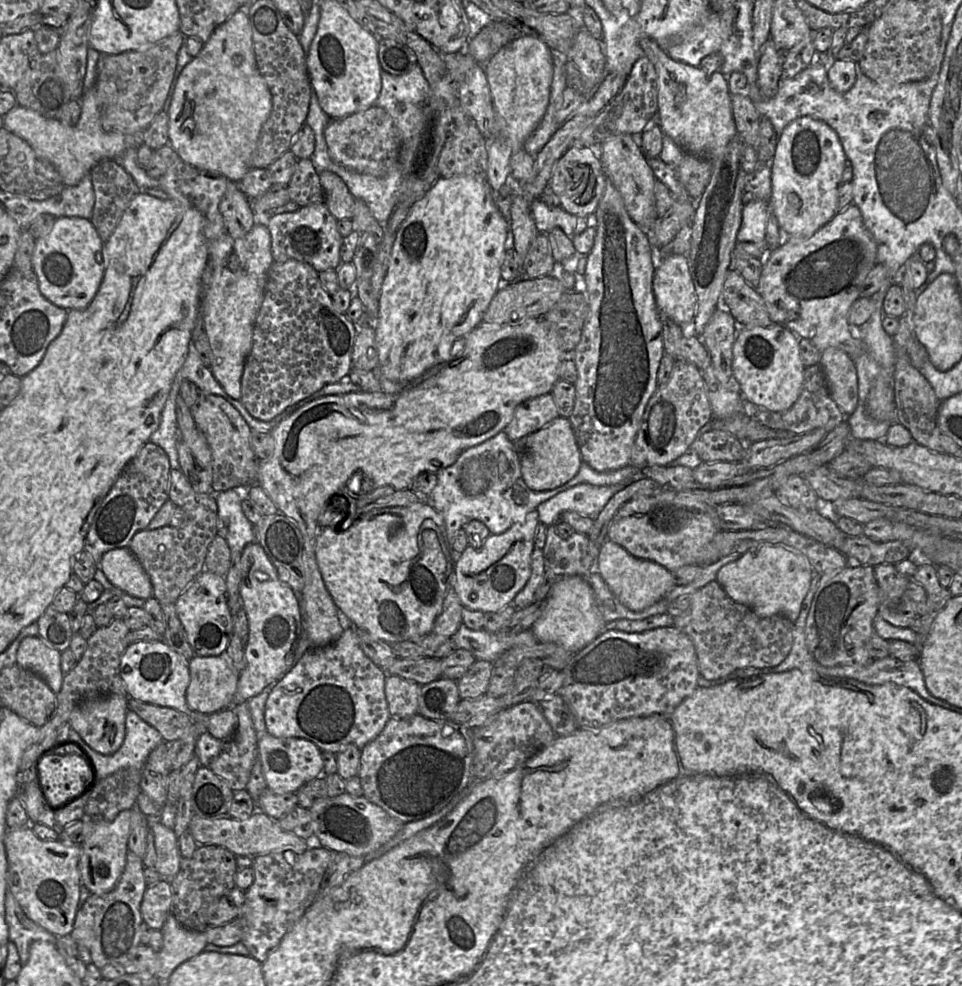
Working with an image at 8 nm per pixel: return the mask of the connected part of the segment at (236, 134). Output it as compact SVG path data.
M249 7L241 8L219 26L204 43L200 53L185 66L168 111L170 145L179 157L194 167L219 172L235 182L241 182L251 169L251 156L272 110L271 93L256 64L248 11Z

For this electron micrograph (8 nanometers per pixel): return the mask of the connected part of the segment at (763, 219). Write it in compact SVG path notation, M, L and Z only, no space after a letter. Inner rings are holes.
M753 199L743 207L742 223L737 234L738 242L757 243L765 240L769 217L768 203Z

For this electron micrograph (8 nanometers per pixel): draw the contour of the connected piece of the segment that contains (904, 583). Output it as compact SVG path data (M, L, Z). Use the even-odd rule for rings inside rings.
M889 563L874 566L873 572L881 596L877 614L893 626L909 627L917 616L913 602L906 595L909 578Z

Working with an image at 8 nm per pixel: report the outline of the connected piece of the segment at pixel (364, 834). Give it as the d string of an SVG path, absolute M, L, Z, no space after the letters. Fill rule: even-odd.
M347 792L336 797L321 797L309 808L313 818L313 832L319 846L333 852L365 857L393 838L403 824L363 795L354 797Z

